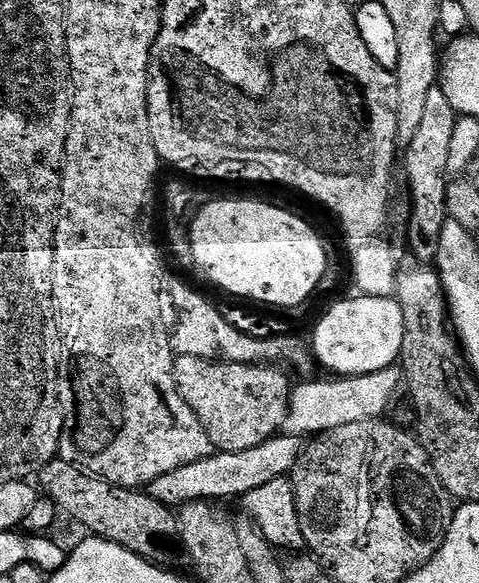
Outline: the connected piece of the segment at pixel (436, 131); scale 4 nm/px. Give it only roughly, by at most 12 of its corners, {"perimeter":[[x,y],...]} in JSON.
{"perimeter":[[429,91],[406,146],[411,249],[431,263],[447,208],[457,114]]}

